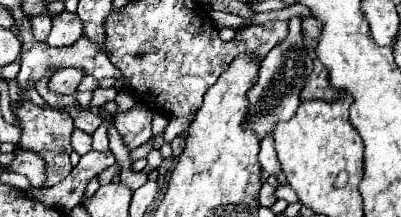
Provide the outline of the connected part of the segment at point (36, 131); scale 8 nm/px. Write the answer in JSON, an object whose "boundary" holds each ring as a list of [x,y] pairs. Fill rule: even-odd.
{"boundary":[[[24,103],[18,109],[16,117],[20,119],[20,127],[22,127],[22,139],[20,139],[18,147],[36,151],[46,161],[46,175],[48,175],[46,187],[52,187],[52,185],[64,181],[66,175],[72,171],[72,165],[70,165],[70,153],[72,153],[70,133],[74,129],[74,125],[72,125],[70,115],[60,111],[60,109],[42,109],[34,103]]]}

